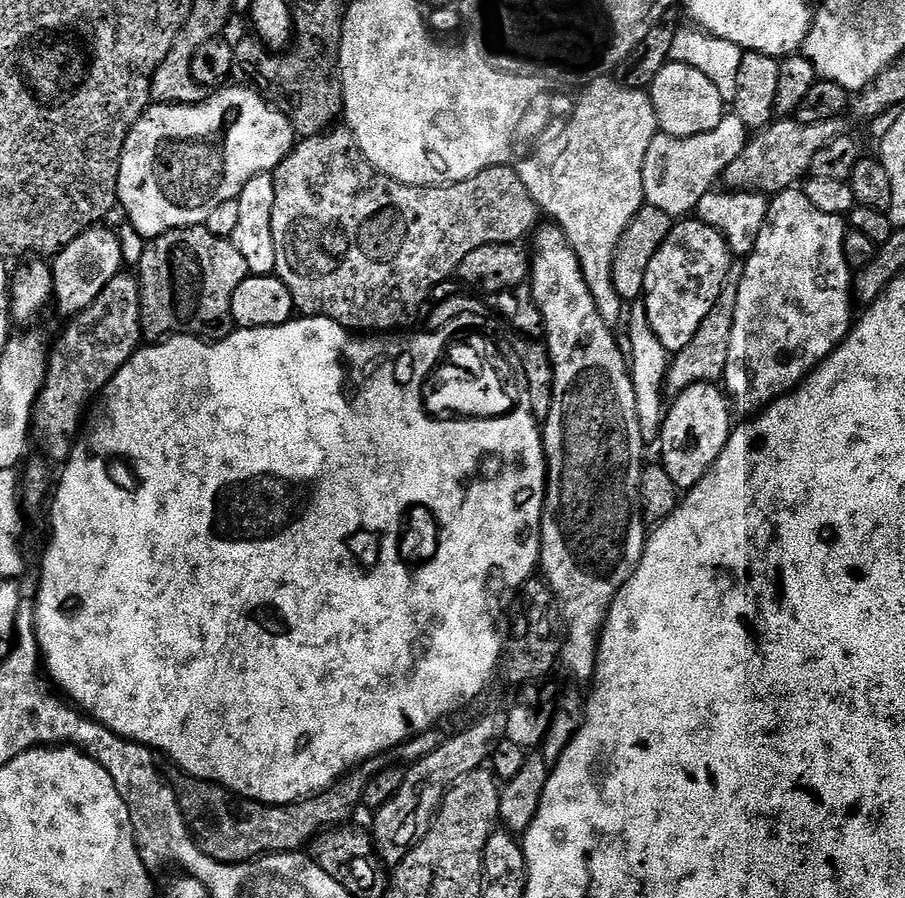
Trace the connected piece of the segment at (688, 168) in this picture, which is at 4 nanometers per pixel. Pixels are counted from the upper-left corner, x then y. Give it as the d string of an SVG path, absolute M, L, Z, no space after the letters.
M735 114L725 115L714 130L703 132L697 136L669 136L657 135L654 141L654 163L650 168L650 178L645 179L644 195L649 205L653 204L660 212L668 216L684 216L687 212L695 213L704 202L704 197L713 191L719 176L723 177L733 162L743 154L750 143L750 129L742 122L742 118Z

